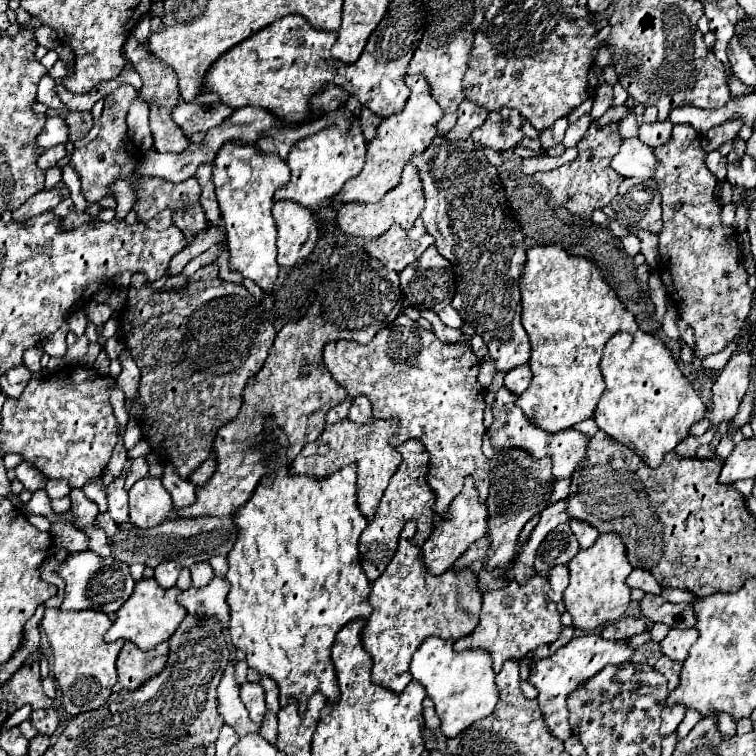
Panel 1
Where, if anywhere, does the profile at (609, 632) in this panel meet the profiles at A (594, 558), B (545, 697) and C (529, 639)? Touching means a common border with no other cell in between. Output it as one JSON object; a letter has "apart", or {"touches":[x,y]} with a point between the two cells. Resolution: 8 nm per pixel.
{"A":{"touches":[614,621]},"B":{"touches":[613,639]},"C":"apart"}

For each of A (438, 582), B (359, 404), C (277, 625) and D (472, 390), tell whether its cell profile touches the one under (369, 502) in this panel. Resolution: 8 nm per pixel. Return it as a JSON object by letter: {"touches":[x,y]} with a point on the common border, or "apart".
{"A":"apart","B":{"touches":[360,422]},"C":{"touches":[331,473]},"D":{"touches":[397,428]}}

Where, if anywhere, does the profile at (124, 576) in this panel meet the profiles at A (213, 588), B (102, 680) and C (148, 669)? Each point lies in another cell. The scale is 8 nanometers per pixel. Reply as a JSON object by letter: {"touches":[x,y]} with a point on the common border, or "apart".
{"A":"apart","B":{"touches":[85,609]},"C":"apart"}

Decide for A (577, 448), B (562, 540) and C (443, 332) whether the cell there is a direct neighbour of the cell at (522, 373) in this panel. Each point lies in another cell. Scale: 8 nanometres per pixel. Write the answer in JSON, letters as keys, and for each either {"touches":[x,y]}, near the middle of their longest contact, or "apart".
{"A":{"touches":[510,391]},"B":"apart","C":"apart"}

